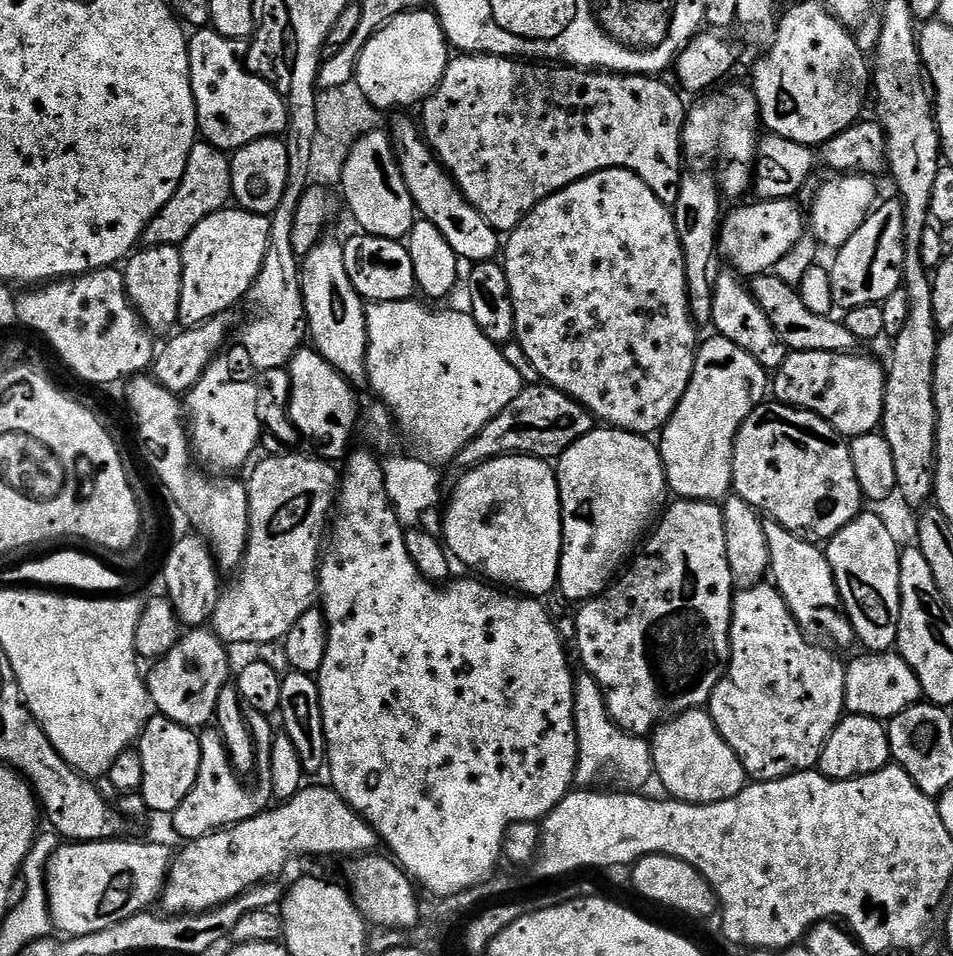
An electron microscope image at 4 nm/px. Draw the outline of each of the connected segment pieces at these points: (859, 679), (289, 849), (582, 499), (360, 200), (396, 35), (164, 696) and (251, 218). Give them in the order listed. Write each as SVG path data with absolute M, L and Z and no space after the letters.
M889 650L887 652L874 652L856 656L852 661L847 661L844 669L844 707L853 716L869 716L881 722L893 720L902 710L921 703L924 691L918 682L918 674L910 670L910 666L899 654Z
M305 786L298 794L294 794L294 798L277 803L275 806L277 808L269 807L267 810L262 810L246 822L231 824L229 828L221 828L218 832L211 832L209 836L187 841L183 845L184 849L175 855L172 868L168 872L168 880L164 883L163 911L168 914L191 914L220 908L226 902L238 898L243 892L253 888L255 884L276 878L295 856L355 858L377 851L378 837L375 830L331 786L325 788Z
M596 426L559 456L555 469L560 491L560 517L564 523L564 549L560 555L558 592L566 599L583 602L601 596L633 555L632 547L636 543L639 545L645 533L653 527L665 503L666 481L660 449L648 440L651 439L639 432L623 432L622 429L611 426Z
M373 130L356 139L355 144L346 158L344 173L340 184L344 188L344 200L352 211L354 219L360 223L359 231L369 236L403 241L408 231L416 225L418 213L415 202L410 198L410 190L402 178L400 163L396 157L396 146L392 143L391 135L387 131Z
M417 10L415 12L403 12L398 14L389 24L383 24L382 27L377 28L375 34L370 38L370 42L366 42L366 46L362 50L362 54L358 58L358 66L356 67L355 82L359 86L369 100L369 102L377 110L384 110L384 108L408 108L411 104L419 105L421 102L428 99L440 84L440 79L444 76L444 71L450 59L450 45L448 39L444 37L444 28L440 24L436 13L431 10Z
M201 626L187 631L170 654L155 661L147 673L148 695L153 707L180 725L193 730L205 727L215 717L220 690L232 676L227 651L227 645L211 629Z
M229 206L220 212L210 214L210 218L202 218L198 226L186 238L180 248L182 258L182 294L180 295L179 323L184 328L193 328L196 324L205 324L223 312L235 309L239 300L247 297L252 284L262 270L262 262L266 258L268 239L270 238L271 219L267 215L247 212L239 206Z

